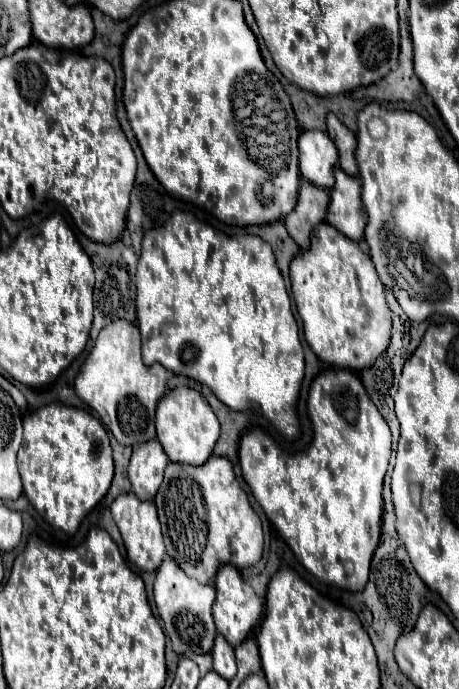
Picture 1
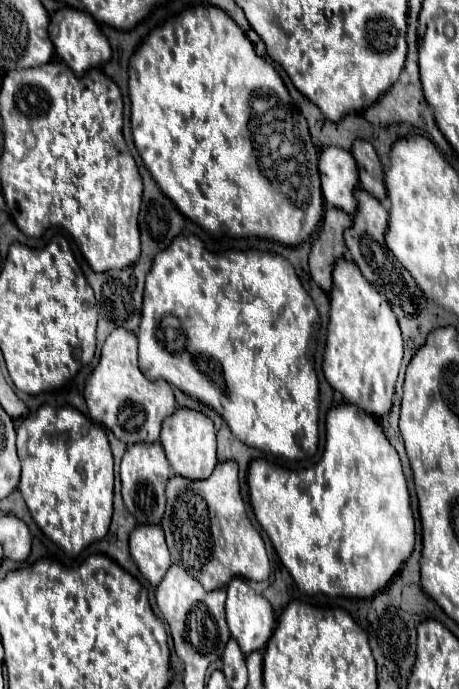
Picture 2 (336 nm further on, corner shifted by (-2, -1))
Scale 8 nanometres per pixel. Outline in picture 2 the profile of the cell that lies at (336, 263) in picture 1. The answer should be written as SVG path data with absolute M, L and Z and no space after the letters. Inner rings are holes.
M339 258L333 268L333 288L329 294L331 312L327 342L323 352L323 374L333 390L377 418L391 408L395 382L403 362L403 336L391 304L371 282L367 282L353 260Z

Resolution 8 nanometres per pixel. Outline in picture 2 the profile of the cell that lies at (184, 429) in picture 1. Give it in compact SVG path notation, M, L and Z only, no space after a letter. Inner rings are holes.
M177 408L171 416L167 416L163 420L161 444L165 448L173 474L177 474L177 476L185 476L191 480L203 480L213 472L213 468L217 464L215 426L213 426L213 420L209 416L205 416L203 412L197 412L191 408Z

